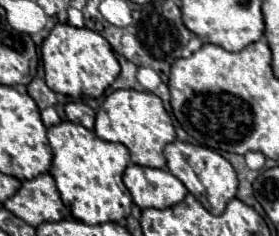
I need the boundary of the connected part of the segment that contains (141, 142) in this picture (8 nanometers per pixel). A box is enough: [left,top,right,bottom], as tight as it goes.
[94,89,176,169]

